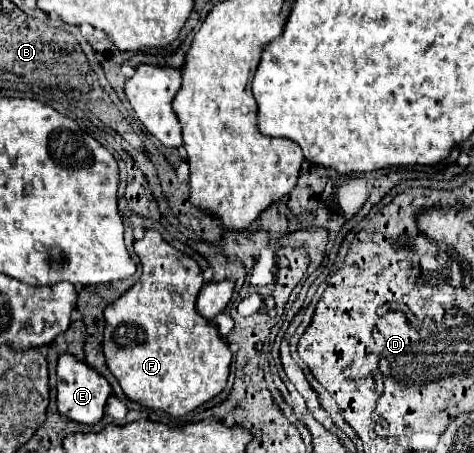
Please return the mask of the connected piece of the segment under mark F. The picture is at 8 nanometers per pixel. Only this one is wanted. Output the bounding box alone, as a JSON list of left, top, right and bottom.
[105,230,231,416]

